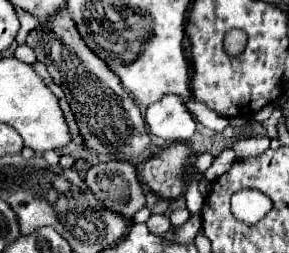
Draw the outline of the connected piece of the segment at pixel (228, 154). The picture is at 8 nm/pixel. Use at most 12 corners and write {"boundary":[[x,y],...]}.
{"boundary":[[233,148],[215,158],[213,166],[205,172],[207,180],[215,180],[231,164],[235,164]]}

